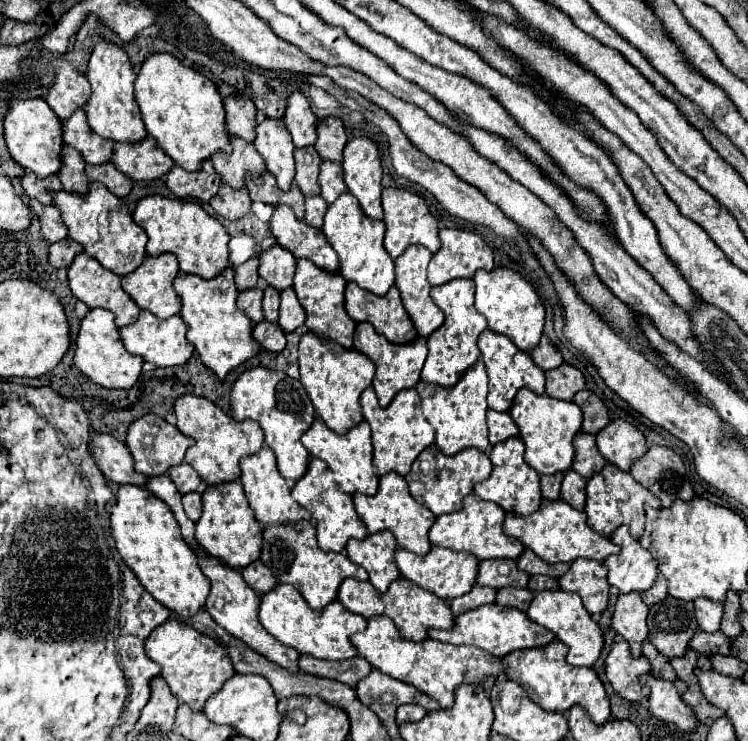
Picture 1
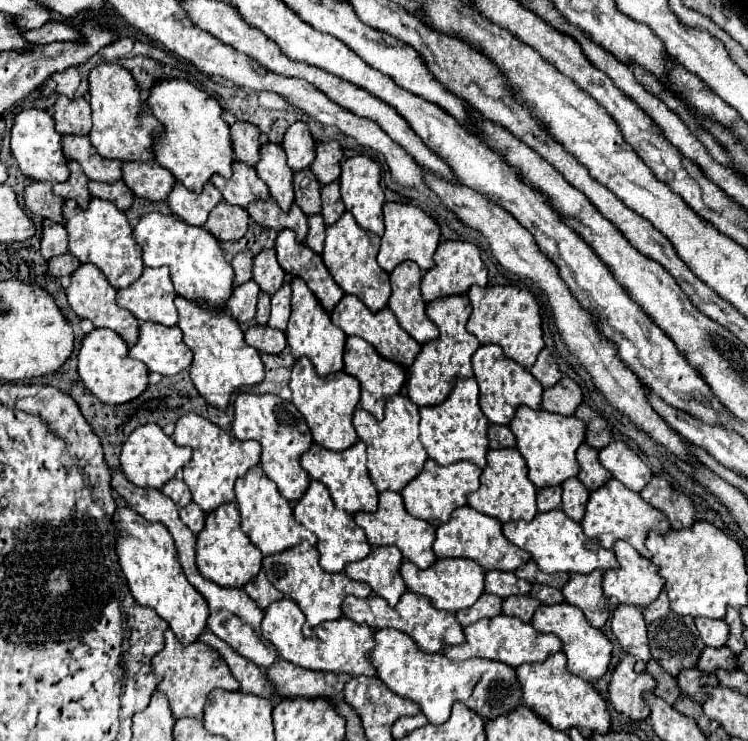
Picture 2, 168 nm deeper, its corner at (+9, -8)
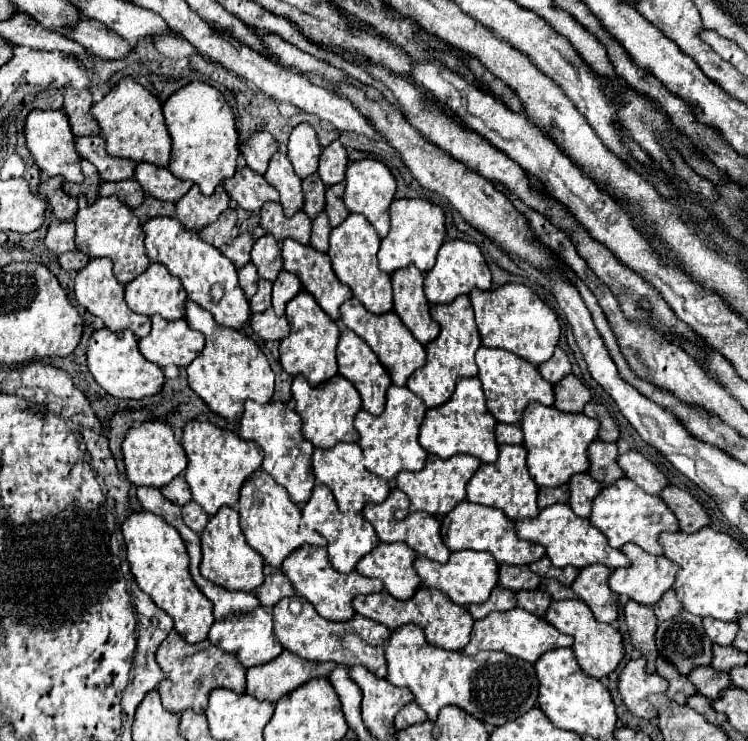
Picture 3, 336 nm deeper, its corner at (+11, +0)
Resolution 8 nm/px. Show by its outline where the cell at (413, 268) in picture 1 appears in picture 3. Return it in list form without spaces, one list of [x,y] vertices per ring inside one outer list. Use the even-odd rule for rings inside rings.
[[[408,265],[392,275],[392,287],[394,311],[402,323],[422,345],[434,341],[440,333],[440,327],[430,317],[430,303],[424,295],[424,275],[414,265]]]

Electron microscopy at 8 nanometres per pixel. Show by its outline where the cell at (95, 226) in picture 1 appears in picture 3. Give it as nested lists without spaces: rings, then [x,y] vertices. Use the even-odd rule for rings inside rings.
[[[78,197],[80,209],[74,219],[76,223],[76,245],[82,253],[90,257],[108,257],[114,263],[114,275],[122,285],[130,283],[134,277],[144,273],[150,265],[144,247],[144,233],[140,227],[140,219],[132,213],[128,205],[124,205],[118,197],[100,197],[92,205],[88,205],[86,197]]]

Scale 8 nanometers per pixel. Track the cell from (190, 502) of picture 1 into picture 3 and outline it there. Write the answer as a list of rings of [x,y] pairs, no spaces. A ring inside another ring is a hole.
[[[190,501],[188,505],[184,505],[182,507],[182,515],[184,515],[184,523],[192,529],[192,531],[196,531],[198,535],[204,531],[204,527],[206,527],[206,523],[208,523],[208,515],[200,509],[200,505],[196,505],[194,501]]]

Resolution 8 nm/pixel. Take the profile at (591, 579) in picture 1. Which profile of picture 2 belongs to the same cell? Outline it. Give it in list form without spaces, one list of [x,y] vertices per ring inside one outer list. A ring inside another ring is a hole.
[[[592,571],[588,575],[572,573],[568,583],[562,587],[562,595],[566,603],[582,609],[586,621],[592,627],[602,627],[608,621],[610,609],[608,609],[608,599],[602,593],[600,571]]]

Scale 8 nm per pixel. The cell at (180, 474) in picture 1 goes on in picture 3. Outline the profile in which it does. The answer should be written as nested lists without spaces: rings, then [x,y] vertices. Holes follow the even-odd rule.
[[[182,475],[176,477],[176,481],[168,483],[168,485],[162,489],[162,495],[164,495],[168,501],[180,505],[180,507],[186,505],[186,503],[192,499],[190,487],[188,487],[188,483],[186,483],[186,479],[184,479]]]

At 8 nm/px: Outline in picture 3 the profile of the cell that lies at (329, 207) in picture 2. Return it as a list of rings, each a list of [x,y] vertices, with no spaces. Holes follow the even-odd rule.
[[[344,183],[340,185],[334,185],[334,187],[328,187],[326,189],[326,215],[330,219],[330,225],[336,227],[340,223],[346,221],[346,217],[350,215],[348,209],[344,207],[344,201],[342,201],[342,195],[344,195]]]

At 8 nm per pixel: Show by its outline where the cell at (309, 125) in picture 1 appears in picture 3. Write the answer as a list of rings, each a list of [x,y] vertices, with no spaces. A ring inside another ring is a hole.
[[[300,123],[292,131],[288,141],[288,159],[294,165],[294,171],[300,179],[306,179],[318,171],[320,153],[322,147],[318,143],[314,127],[308,123]]]

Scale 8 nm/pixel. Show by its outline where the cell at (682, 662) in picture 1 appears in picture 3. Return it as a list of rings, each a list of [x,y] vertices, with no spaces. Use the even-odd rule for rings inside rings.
[[[700,667],[700,669],[694,669],[688,679],[696,685],[698,693],[706,695],[708,699],[718,699],[722,697],[722,691],[726,691],[730,685],[732,685],[732,679],[728,673],[722,673],[722,671],[716,671],[712,667]]]

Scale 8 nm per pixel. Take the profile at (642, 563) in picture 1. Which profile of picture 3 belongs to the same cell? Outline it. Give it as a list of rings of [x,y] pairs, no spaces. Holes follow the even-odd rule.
[[[624,545],[622,553],[632,561],[630,567],[622,567],[622,569],[616,569],[610,579],[608,579],[608,585],[614,593],[618,595],[626,595],[638,603],[644,603],[644,605],[656,605],[662,595],[672,589],[674,585],[674,579],[676,579],[676,573],[678,573],[678,567],[672,565],[672,561],[668,561],[666,557],[654,557],[650,553],[646,553],[644,549],[640,549],[638,545]]]

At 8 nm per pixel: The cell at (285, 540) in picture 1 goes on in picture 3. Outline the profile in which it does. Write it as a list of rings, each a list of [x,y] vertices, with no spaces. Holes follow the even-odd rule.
[[[304,545],[304,549],[300,549],[300,553],[292,553],[292,557],[288,557],[288,561],[284,561],[284,565],[280,569],[292,581],[298,595],[306,597],[314,605],[314,609],[324,619],[330,619],[330,621],[350,621],[356,615],[356,611],[352,607],[352,599],[356,595],[360,595],[360,593],[364,593],[364,595],[380,593],[384,589],[380,579],[368,579],[368,577],[362,577],[356,571],[352,571],[348,575],[338,573],[332,567],[326,549],[324,547],[314,547],[314,545]]]

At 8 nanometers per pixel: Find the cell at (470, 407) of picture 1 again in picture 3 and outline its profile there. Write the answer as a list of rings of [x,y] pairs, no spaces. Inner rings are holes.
[[[478,377],[460,379],[454,395],[448,403],[438,409],[428,409],[422,429],[420,429],[420,445],[440,459],[448,459],[458,453],[468,453],[478,457],[484,463],[494,463],[498,459],[498,443],[494,437],[496,419],[486,407],[486,397],[482,391],[482,383]]]

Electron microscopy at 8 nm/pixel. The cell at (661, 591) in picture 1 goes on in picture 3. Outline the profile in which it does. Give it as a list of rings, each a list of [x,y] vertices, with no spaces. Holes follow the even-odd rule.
[[[670,589],[670,591],[662,597],[660,605],[654,605],[652,609],[654,609],[654,613],[656,613],[658,621],[666,621],[666,619],[672,619],[676,613],[680,613],[680,611],[682,611],[682,603],[678,601],[676,591],[674,591],[674,589]]]

